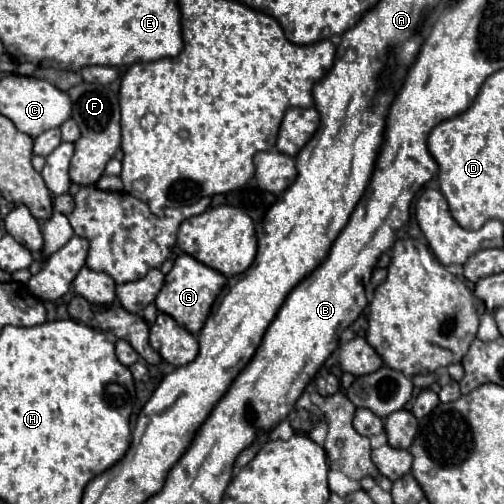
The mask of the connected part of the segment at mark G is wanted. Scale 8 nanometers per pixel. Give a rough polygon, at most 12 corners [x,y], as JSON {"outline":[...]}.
{"outline":[[176,258],[156,308],[198,334],[226,276]]}

